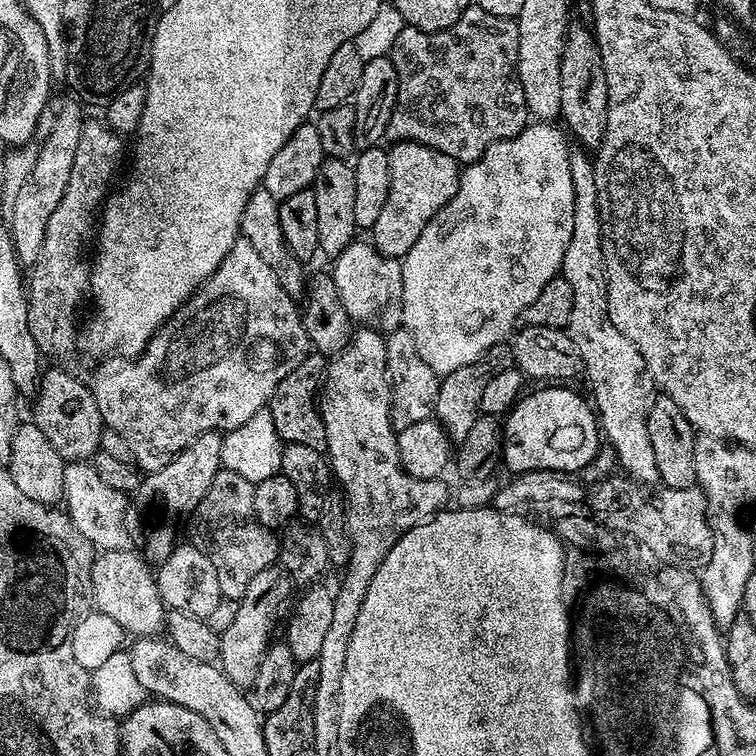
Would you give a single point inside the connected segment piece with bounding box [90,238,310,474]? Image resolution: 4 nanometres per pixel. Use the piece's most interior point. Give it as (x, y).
(216, 362)

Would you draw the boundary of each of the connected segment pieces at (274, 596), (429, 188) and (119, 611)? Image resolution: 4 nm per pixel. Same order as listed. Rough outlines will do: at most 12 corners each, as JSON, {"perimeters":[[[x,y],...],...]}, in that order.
{"perimeters":[[[283,568],[260,571],[220,634],[219,667],[251,689],[272,627],[294,591]],[[402,140],[388,148],[390,195],[370,229],[402,258],[454,198],[461,165]],[[95,553],[90,600],[136,638],[159,637],[166,605],[149,561]]]}

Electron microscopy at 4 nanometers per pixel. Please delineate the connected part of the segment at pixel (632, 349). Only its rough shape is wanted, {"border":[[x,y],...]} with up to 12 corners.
{"border":[[572,152],[566,331],[603,439],[660,478],[642,354],[610,322],[596,170]]}

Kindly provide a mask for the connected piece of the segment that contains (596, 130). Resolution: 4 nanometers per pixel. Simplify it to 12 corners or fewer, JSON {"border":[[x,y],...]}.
{"border":[[569,23],[559,119],[584,150],[606,134],[606,70],[591,27]]}

